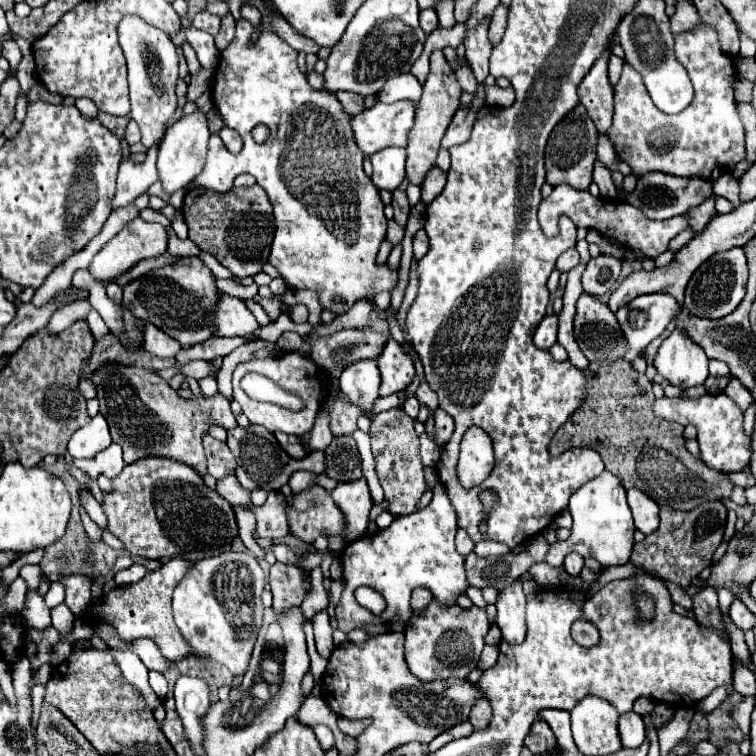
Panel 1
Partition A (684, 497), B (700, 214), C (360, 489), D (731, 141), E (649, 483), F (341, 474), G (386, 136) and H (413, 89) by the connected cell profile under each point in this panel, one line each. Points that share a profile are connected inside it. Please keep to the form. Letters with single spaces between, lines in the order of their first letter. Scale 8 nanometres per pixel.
A E
B
C
D
F
G
H

